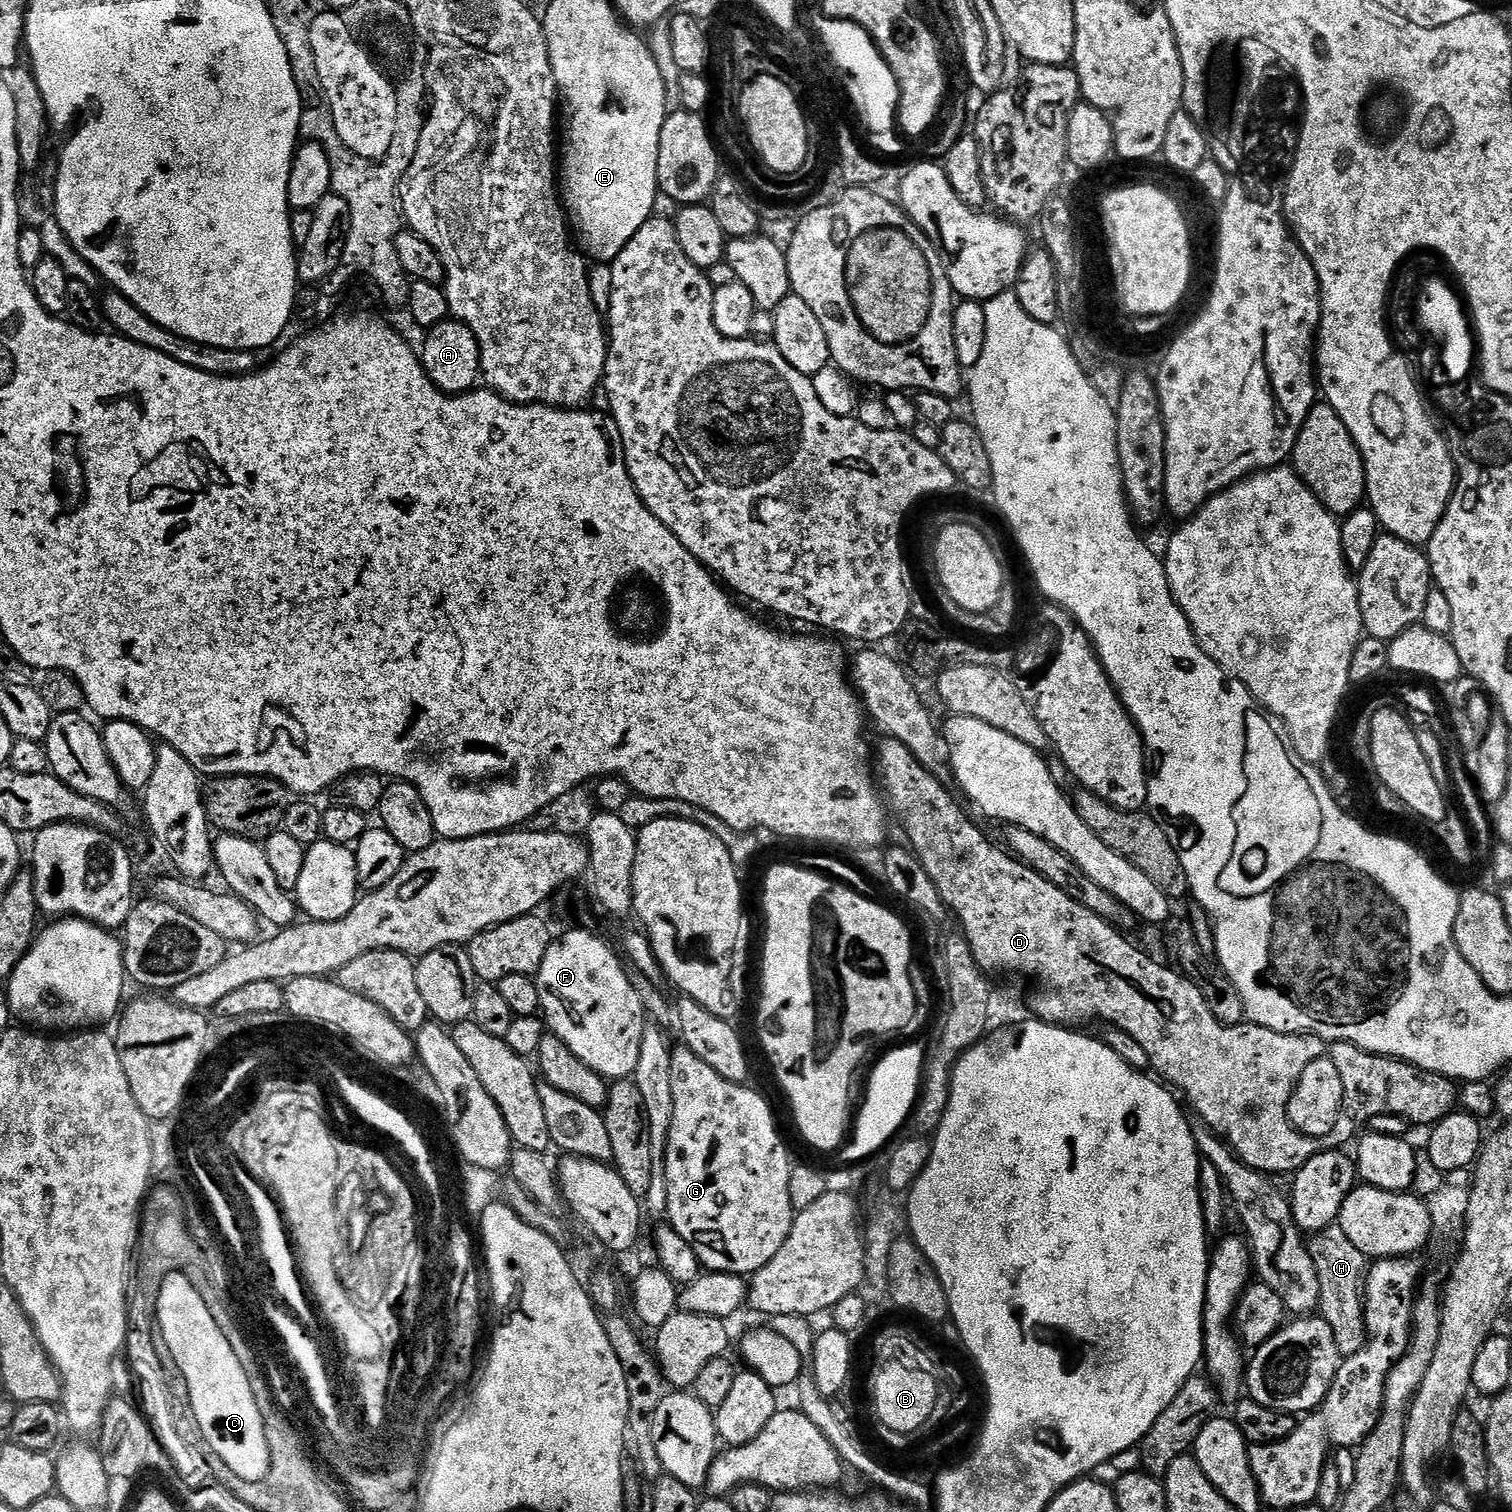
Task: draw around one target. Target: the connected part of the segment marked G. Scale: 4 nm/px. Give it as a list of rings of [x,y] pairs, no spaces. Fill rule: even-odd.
[[[685,1046],[672,1048],[672,1085],[674,1086],[674,1122],[670,1126],[670,1134],[666,1142],[666,1187],[669,1191],[669,1202],[666,1220],[673,1230],[677,1231],[690,1244],[701,1265],[709,1272],[729,1272],[735,1276],[747,1277],[755,1274],[759,1268],[766,1266],[774,1254],[786,1242],[792,1229],[794,1209],[790,1202],[790,1170],[794,1163],[793,1157],[788,1157],[788,1148],[780,1137],[780,1128],[776,1125],[776,1116],[772,1108],[750,1088],[747,1083],[735,1084],[727,1081],[717,1070],[708,1066],[697,1054]]]

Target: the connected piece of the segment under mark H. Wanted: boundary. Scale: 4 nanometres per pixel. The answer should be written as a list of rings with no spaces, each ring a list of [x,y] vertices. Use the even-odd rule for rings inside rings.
[[[1339,1223],[1315,1233],[1309,1241],[1309,1252],[1318,1273],[1318,1312],[1334,1333],[1334,1342],[1340,1356],[1353,1356],[1367,1340],[1363,1303],[1364,1282],[1370,1267],[1368,1258],[1362,1254],[1354,1242],[1340,1232]]]

